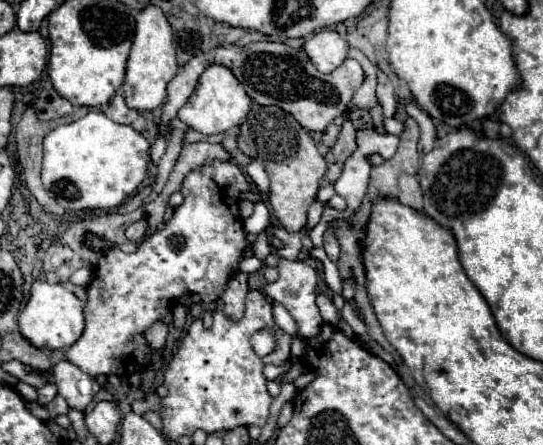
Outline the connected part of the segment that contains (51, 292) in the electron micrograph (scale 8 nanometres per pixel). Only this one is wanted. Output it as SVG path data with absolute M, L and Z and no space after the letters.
M33 282L31 298L23 312L19 314L19 330L25 340L31 342L35 348L49 348L49 350L63 350L73 346L83 334L83 304L81 300L63 288L61 284L47 284L47 282Z

